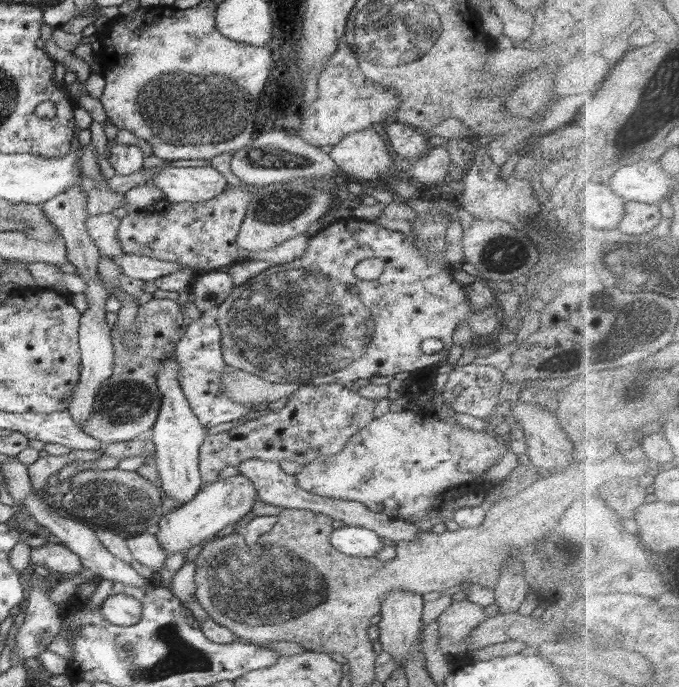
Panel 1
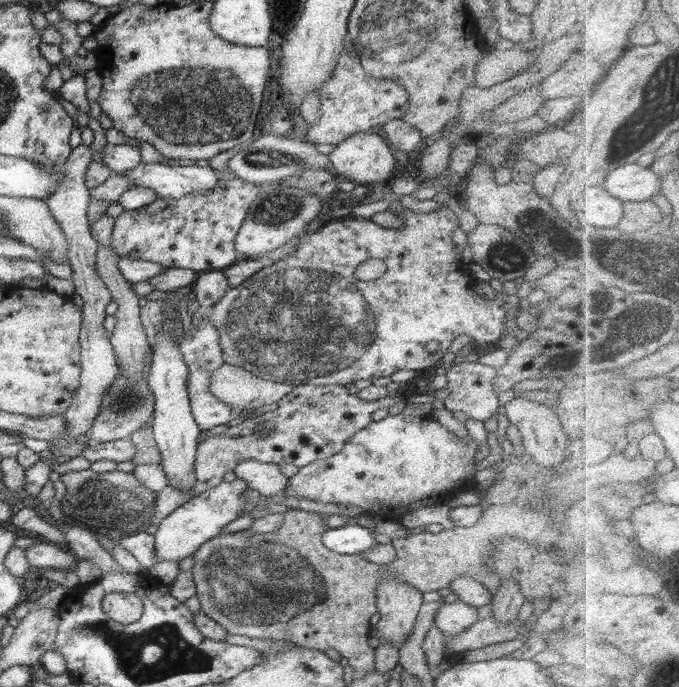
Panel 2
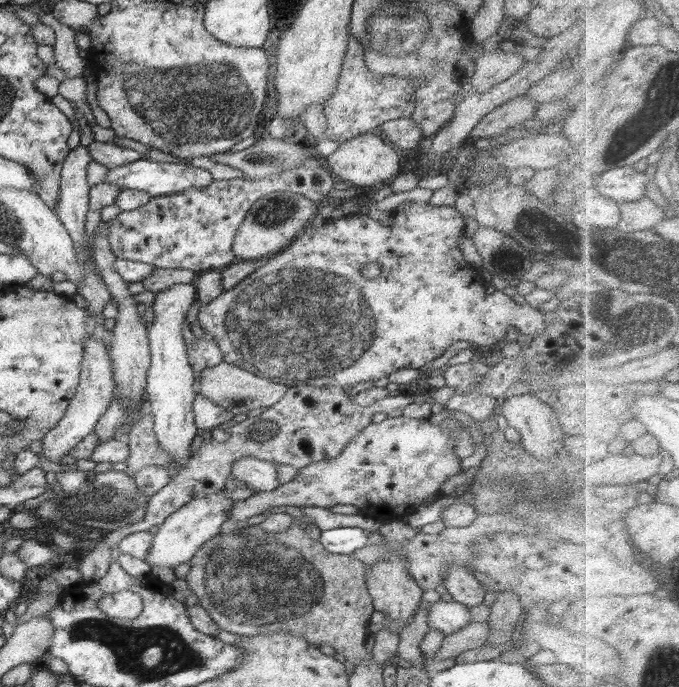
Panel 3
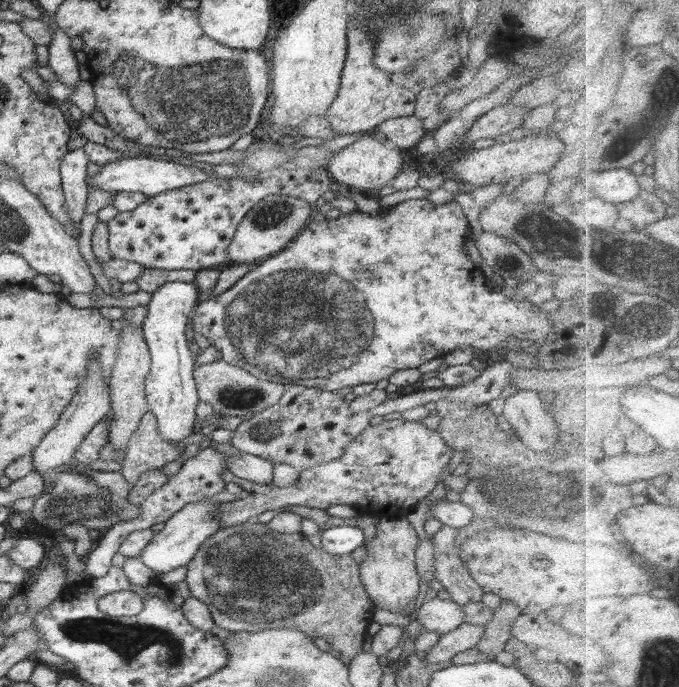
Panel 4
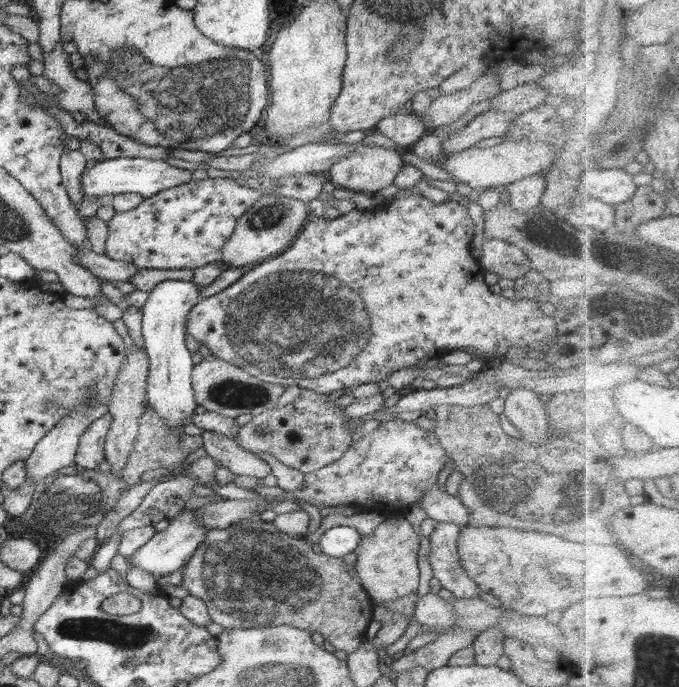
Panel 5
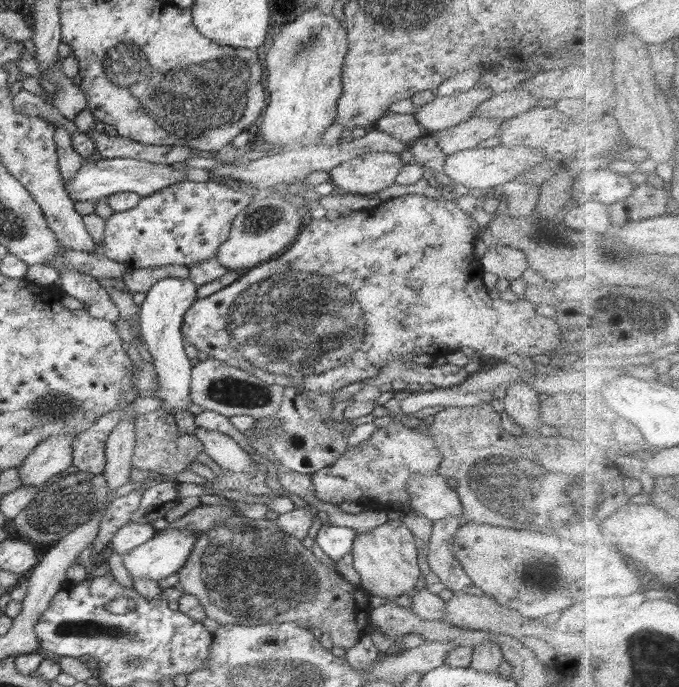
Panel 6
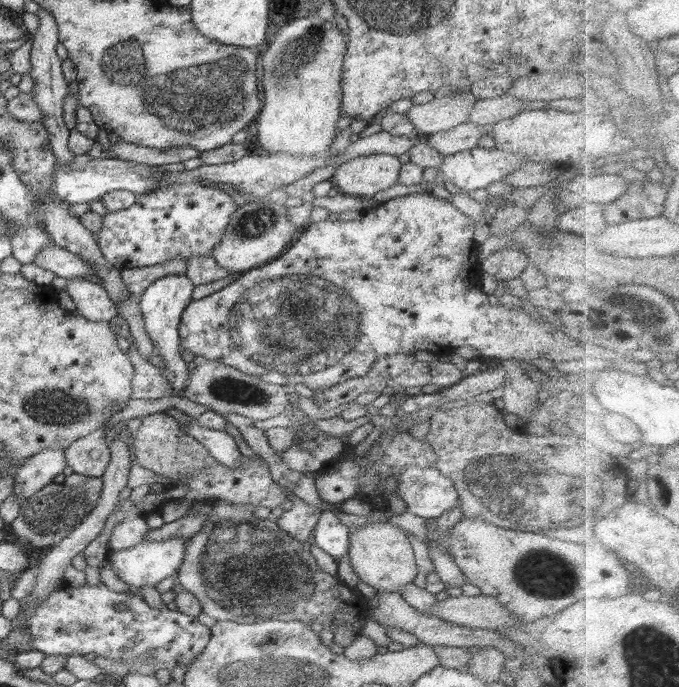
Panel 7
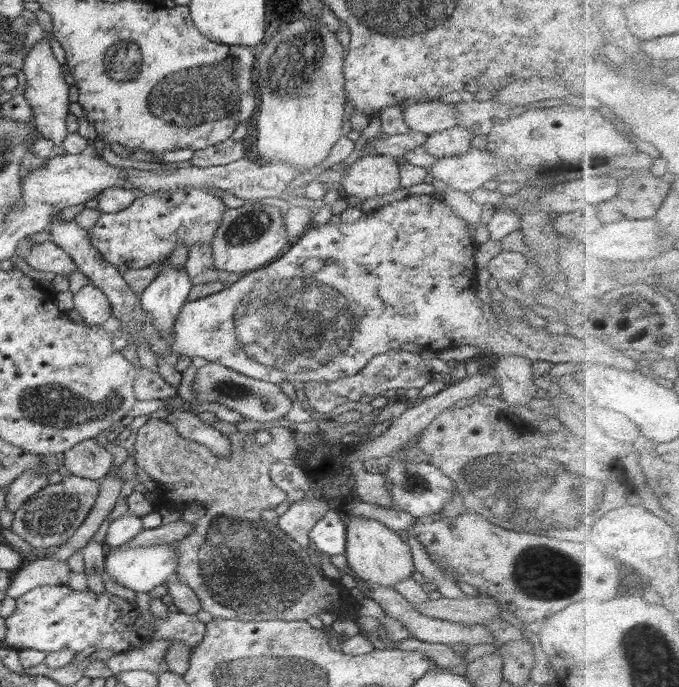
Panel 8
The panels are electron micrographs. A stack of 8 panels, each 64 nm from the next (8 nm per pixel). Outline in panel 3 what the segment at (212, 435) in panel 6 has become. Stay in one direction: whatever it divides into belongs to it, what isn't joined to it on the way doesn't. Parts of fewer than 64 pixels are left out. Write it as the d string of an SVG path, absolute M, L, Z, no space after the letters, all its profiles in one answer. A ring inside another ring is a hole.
M244 456L234 462L231 475L237 483L245 483L255 491L271 491L279 485L277 468L278 466L272 462L262 462L258 458Z

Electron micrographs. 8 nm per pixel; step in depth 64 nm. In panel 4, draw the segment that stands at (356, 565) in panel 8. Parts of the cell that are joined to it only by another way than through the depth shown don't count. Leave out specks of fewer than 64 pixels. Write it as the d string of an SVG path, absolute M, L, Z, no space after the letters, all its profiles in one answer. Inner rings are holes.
M400 516L398 519L380 519L376 536L367 540L365 547L368 554L359 562L359 577L376 609L398 612L400 607L408 606L418 596L421 576L414 554L418 538L414 526L408 522L406 516Z

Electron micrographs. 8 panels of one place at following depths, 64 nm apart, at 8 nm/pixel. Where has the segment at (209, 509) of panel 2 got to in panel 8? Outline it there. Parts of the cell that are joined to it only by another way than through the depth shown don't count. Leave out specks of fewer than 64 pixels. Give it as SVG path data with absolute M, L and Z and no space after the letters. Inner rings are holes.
M176 543L154 547L138 547L126 550L108 552L104 561L105 572L109 578L115 580L134 592L146 592L154 590L156 586L166 583L175 577L175 570L178 564Z

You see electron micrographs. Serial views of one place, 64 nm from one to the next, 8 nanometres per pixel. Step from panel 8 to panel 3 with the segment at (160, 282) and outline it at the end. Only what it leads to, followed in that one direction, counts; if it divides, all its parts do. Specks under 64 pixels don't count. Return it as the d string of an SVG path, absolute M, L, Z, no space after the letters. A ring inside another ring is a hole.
M178 283L174 286L166 287L164 290L155 293L155 299L151 304L153 308L153 321L147 326L147 337L149 340L151 365L147 374L147 385L145 391L148 394L149 412L154 416L154 434L160 442L160 446L166 454L170 454L172 463L176 464L175 472L180 472L184 464L192 458L191 445L195 437L200 434L200 430L195 424L192 405L196 399L196 390L199 383L193 373L193 366L189 361L187 344L182 335L182 322L186 318L190 306L196 301L197 294L193 283Z

